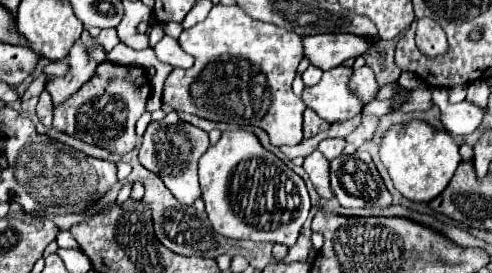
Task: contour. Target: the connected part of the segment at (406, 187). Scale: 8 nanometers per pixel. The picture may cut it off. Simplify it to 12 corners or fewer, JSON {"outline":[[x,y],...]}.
{"outline":[[423,120],[393,124],[379,156],[395,188],[431,202],[451,182],[455,140]]}

